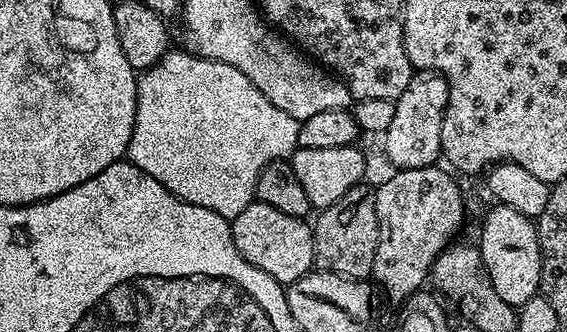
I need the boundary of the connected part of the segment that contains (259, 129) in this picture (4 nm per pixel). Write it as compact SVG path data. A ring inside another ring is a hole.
M170 50L165 53L158 64L153 64L138 75L135 122L133 123L133 133L129 139L127 160L145 176L155 178L155 182L159 182L168 192L175 194L183 202L191 202L195 206L215 210L215 214L232 222L236 216L243 214L243 210L247 210L249 204L254 203L257 195L257 179L261 171L273 160L284 160L292 157L293 153L297 151L300 129L299 121L291 118L291 114L279 110L279 106L275 106L275 102L268 100L263 94L263 90L259 90L259 86L255 86L255 82L251 82L251 78L247 78L247 74L243 74L243 70L235 70L235 66L227 66L227 62L209 60L206 56L198 56L188 50L182 50L182 52Z

